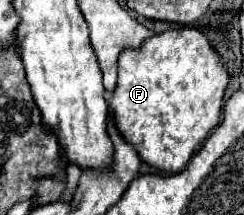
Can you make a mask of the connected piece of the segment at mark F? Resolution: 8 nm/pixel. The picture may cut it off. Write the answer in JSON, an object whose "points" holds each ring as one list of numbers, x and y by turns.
{"points":[[178,28,154,34,146,38,140,48,122,52,118,60,118,84,108,98,108,104,114,112,116,126,124,138,134,144,142,160,166,172,180,172,198,146,202,146,208,134,218,126,226,86,228,70,214,44,198,28]]}

